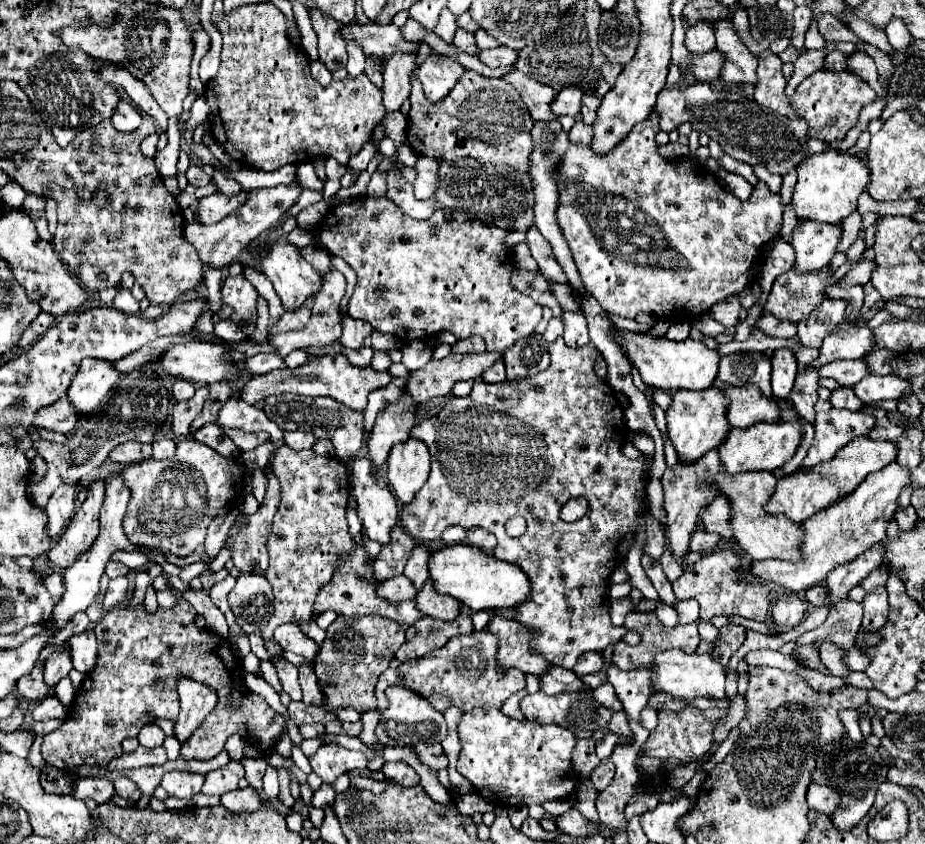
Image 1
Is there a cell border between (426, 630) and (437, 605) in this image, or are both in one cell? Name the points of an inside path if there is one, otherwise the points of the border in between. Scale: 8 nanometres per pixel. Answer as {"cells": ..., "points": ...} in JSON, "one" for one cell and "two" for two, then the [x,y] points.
{"cells":"two","points":[[426,615],[428,617],[436,618],[440,621],[452,622],[455,621],[455,618],[458,618],[462,614],[462,611],[464,609]]}

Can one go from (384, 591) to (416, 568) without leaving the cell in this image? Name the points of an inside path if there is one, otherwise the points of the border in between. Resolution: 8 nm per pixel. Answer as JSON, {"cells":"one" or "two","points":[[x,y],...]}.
{"cells":"two","points":[[402,575],[405,575],[408,579],[410,579],[412,585],[415,586],[415,588],[418,591]]}

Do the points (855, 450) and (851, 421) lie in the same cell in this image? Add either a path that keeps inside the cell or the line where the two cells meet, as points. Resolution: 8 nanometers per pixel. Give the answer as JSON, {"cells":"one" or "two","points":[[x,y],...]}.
{"cells":"two","points":[[800,468],[816,467],[821,462],[831,460],[851,440],[869,435]]}

